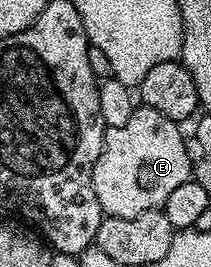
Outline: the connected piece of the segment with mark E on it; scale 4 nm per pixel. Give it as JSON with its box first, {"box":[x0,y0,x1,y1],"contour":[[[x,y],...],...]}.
{"box":[94,105,192,218],"contour":[[[139,105],[132,112],[131,118],[120,124],[120,128],[109,128],[102,135],[102,151],[94,165],[94,191],[103,215],[112,218],[131,218],[140,216],[149,210],[162,210],[168,195],[180,184],[191,181],[192,157],[186,142],[182,139],[183,127],[168,120],[156,108]]]}

